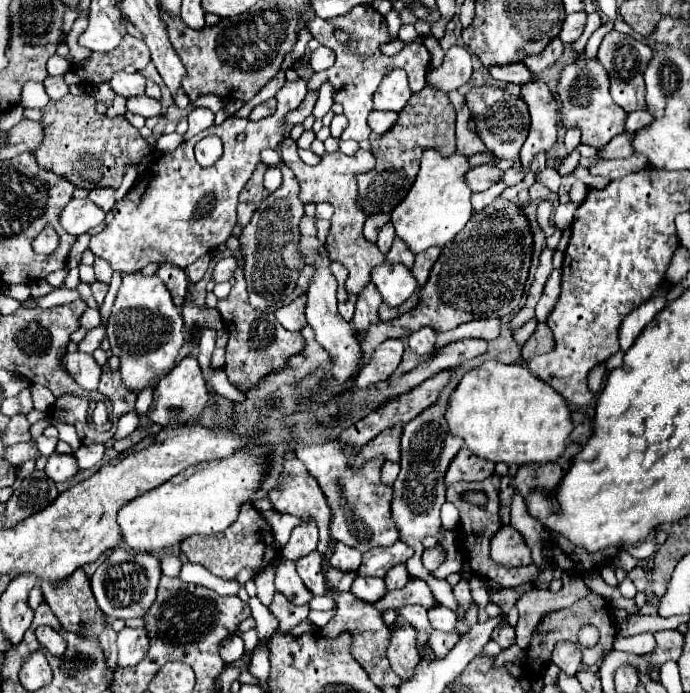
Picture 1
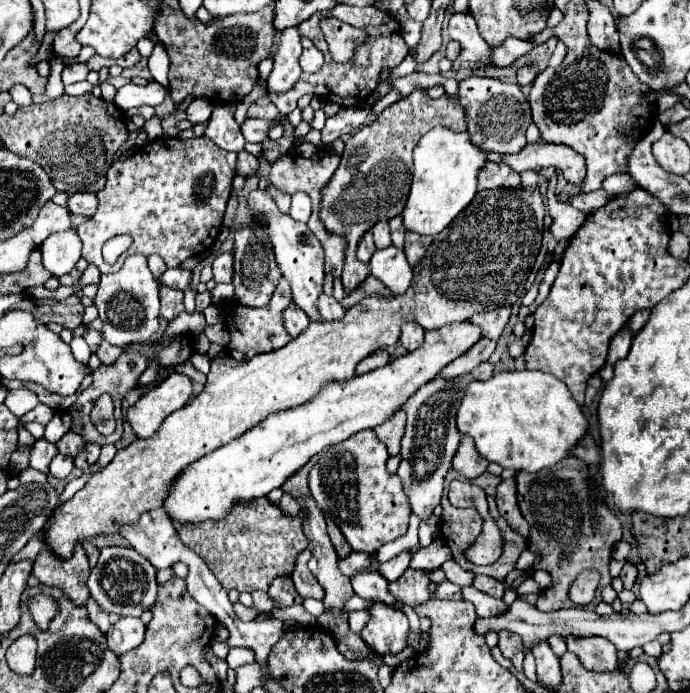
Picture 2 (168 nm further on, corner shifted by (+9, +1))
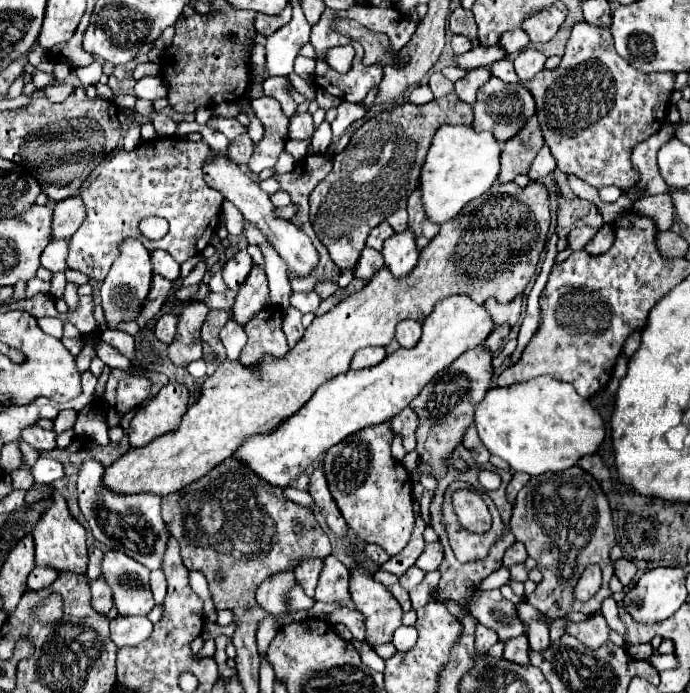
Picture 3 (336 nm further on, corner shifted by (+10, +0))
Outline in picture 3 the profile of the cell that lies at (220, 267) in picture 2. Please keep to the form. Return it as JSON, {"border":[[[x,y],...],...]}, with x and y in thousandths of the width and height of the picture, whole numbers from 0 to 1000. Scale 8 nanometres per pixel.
{"border":[[[357,361],[345,364],[339,372],[325,378],[322,398],[325,398],[328,413],[336,416],[336,418],[345,418],[354,410],[354,404],[359,401],[365,384],[368,384],[368,378],[365,378],[365,372],[362,372],[362,367]]]}

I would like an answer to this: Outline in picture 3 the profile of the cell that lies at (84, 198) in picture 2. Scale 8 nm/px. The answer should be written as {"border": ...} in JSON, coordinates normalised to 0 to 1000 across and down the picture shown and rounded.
{"border":[[[101,283],[96,289],[87,289],[78,297],[78,315],[75,315],[75,343],[93,346],[104,343],[104,338],[116,329],[122,320],[122,291],[116,283]]]}

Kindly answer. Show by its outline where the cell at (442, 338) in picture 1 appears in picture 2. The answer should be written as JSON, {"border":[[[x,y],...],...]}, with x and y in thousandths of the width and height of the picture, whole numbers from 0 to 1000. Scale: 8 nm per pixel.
{"border":[[[729,443],[723,449],[712,449],[712,452],[700,452],[700,455],[686,455],[683,463],[686,469],[691,469],[697,475],[697,481],[714,492],[723,489],[735,460],[741,455],[741,443]]]}

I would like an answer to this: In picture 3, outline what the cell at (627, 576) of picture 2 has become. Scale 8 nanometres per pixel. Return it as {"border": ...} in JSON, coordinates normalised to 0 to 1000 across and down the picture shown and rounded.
{"border":[[[899,805],[890,811],[890,823],[893,823],[893,831],[899,834],[899,840],[910,848],[916,840],[919,840],[919,831],[922,831],[922,817],[916,808],[907,808],[907,805]]]}

